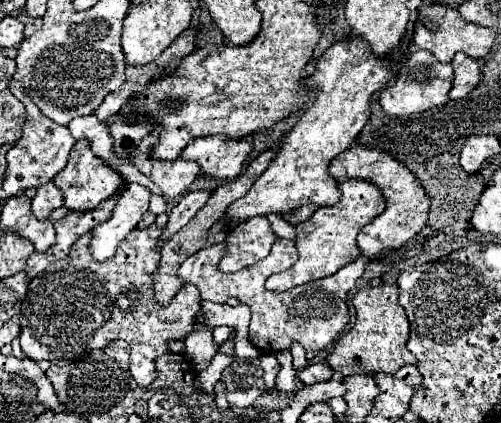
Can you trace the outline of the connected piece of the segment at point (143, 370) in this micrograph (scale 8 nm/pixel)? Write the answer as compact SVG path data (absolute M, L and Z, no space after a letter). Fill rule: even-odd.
M156 224L148 228L134 228L126 236L126 240L120 242L116 254L104 262L92 258L88 250L92 232L86 232L72 244L70 254L64 260L48 264L48 268L40 272L40 276L32 278L20 306L20 344L26 358L34 362L48 360L50 364L66 366L90 350L104 348L110 340L124 340L130 344L129 370L132 378L140 388L150 386L150 382L156 380L154 362L162 354L170 352L168 342L184 340L192 332L192 328L196 326L196 316L200 314L198 302L202 302L200 292L194 284L184 284L184 288L180 288L180 292L170 300L168 306L160 306L156 302L152 274L160 264L162 232L164 228L158 228Z

